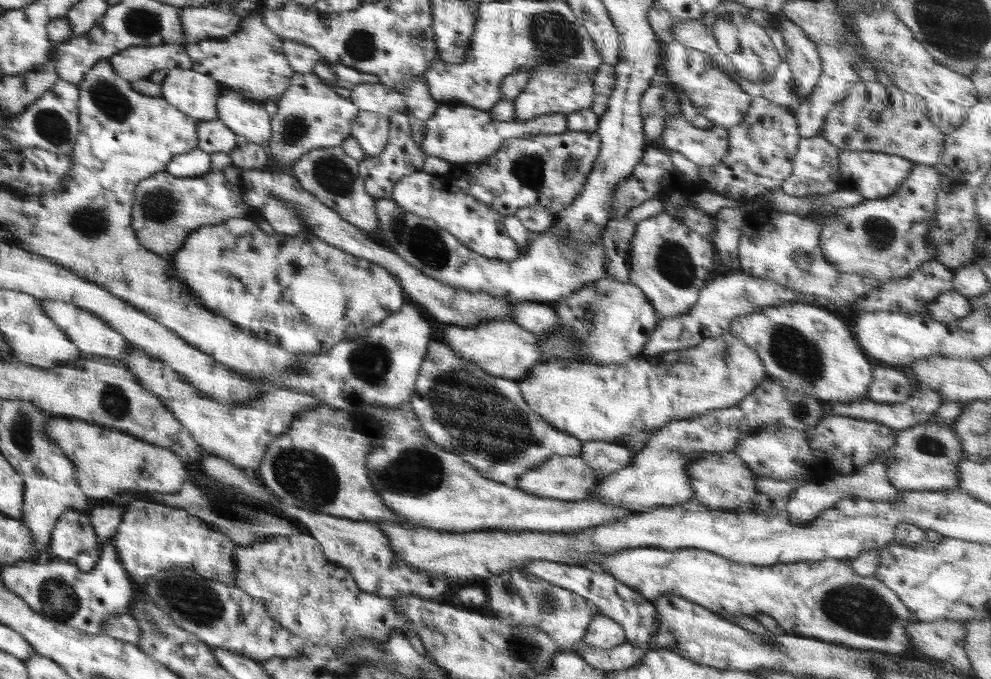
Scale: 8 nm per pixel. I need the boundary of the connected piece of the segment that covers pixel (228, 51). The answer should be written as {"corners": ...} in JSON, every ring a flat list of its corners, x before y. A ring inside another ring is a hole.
{"corners":[[262,7,246,13,248,15,242,20,236,35,186,44,186,52,192,60,191,69,213,78,230,90,238,90,256,104,264,105,268,100,277,103,290,88,294,71,288,64,283,41,262,22]]}

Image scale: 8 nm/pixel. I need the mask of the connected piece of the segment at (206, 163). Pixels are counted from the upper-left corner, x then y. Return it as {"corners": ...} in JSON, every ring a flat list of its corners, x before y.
{"corners":[[196,147,190,152,172,156,165,170,178,178,204,176,212,170,210,155]]}

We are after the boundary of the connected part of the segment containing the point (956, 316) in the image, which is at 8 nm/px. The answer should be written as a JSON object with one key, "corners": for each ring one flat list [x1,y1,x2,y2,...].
{"corners":[[952,290,942,293,933,304,929,305,929,314,933,320,950,324,966,319,966,316,970,315,971,307,966,297]]}

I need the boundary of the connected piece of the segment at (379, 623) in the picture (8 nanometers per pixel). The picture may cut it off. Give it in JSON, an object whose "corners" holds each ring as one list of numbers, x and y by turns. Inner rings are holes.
{"corners":[[310,534,300,536,276,536,266,538,252,546,234,546,232,550,234,563,236,563,236,582,234,587,248,595,262,601,270,618,280,623,296,636,303,638,308,644,328,645,336,649,348,649,360,639,372,639,374,643,384,643,392,629,399,630,406,636,410,645,419,654,426,654,422,640,416,633,410,631,410,619,406,615,400,615,396,611,396,599,383,597,376,593,367,593,359,589,352,575,345,569,340,568,334,562,330,562,322,553,321,544]]}

